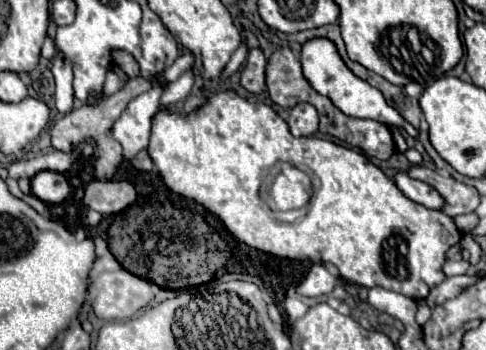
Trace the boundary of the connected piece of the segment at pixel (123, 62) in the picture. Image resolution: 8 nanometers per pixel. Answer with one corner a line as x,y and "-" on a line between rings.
115,51
115,53
113,53
113,59
115,59
115,63
127,73
127,77
139,75
139,67
129,59
129,55
125,55
125,53
121,53
121,51

